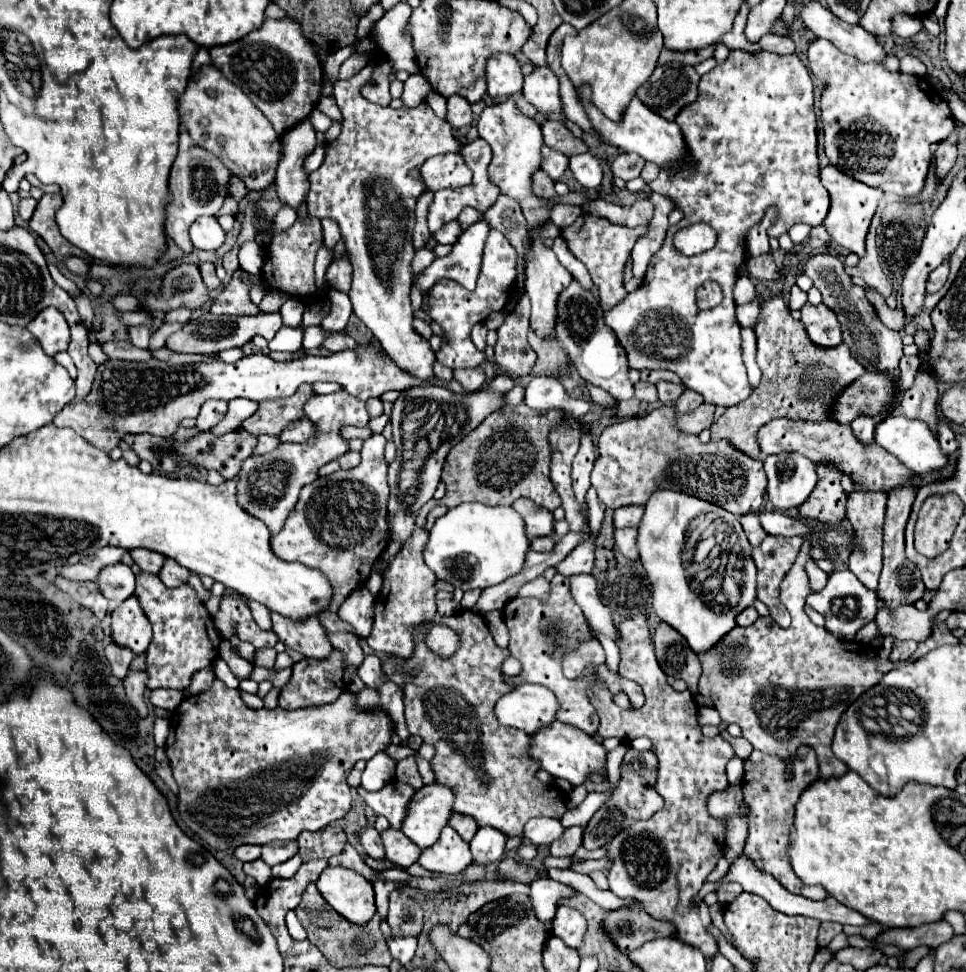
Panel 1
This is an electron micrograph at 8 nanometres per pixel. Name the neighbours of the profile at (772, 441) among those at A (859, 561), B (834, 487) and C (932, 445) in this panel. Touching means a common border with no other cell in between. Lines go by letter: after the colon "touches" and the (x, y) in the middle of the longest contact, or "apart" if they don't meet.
A: touches (871, 490)
B: touches (831, 464)
C: touches (894, 456)

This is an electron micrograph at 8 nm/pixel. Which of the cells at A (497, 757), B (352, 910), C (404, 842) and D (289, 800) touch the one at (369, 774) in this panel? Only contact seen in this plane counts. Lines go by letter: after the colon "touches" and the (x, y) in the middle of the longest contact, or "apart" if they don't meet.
A: apart
B: apart
C: apart
D: touches (374, 755)

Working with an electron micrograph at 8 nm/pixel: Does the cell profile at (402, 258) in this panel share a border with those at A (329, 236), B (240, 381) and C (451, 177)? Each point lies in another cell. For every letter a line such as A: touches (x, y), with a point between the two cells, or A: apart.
A: touches (335, 223)
B: touches (402, 369)
C: touches (429, 158)

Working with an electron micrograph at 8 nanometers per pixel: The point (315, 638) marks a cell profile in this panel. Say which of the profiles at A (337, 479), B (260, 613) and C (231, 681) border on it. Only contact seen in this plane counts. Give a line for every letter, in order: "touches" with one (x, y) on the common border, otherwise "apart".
A: touches (321, 624)
B: touches (270, 620)
C: apart

